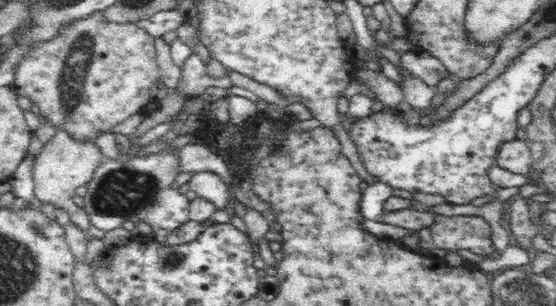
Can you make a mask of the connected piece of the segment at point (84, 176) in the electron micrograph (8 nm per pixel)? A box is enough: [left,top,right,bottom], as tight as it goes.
[34,131,106,235]

